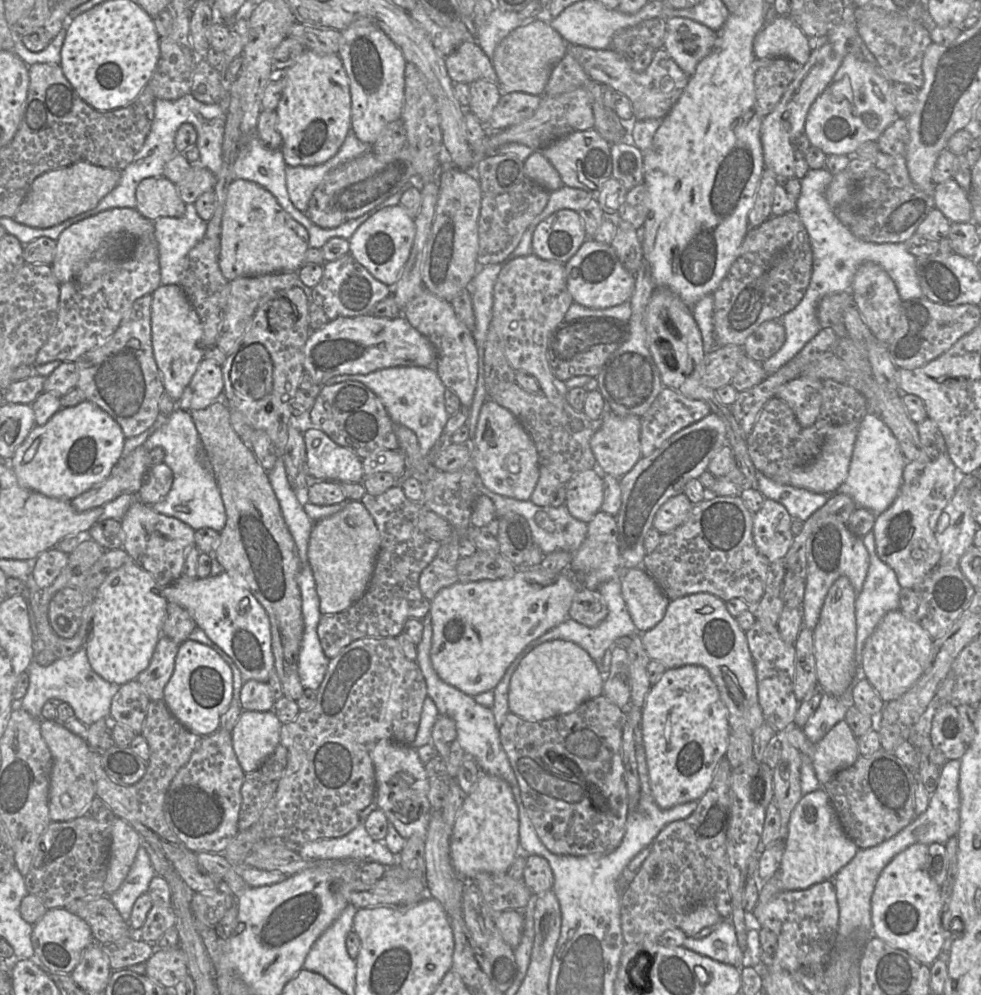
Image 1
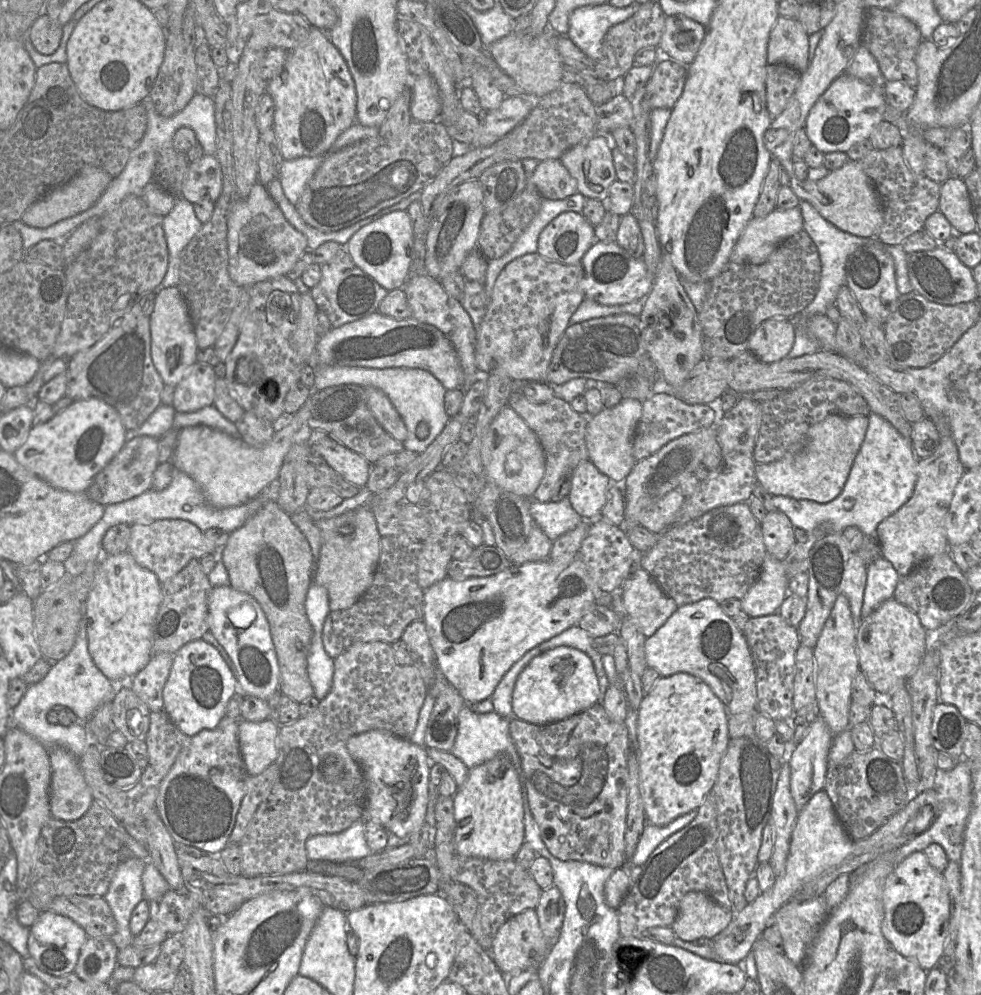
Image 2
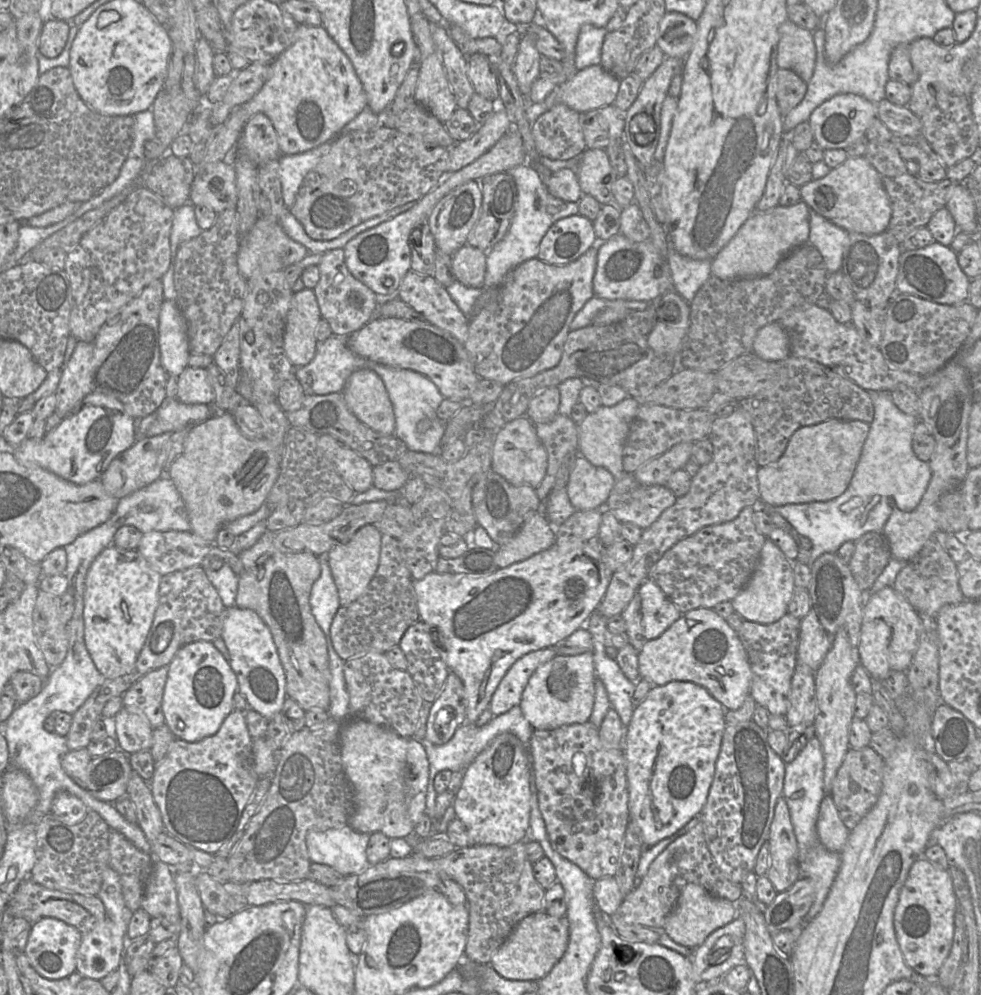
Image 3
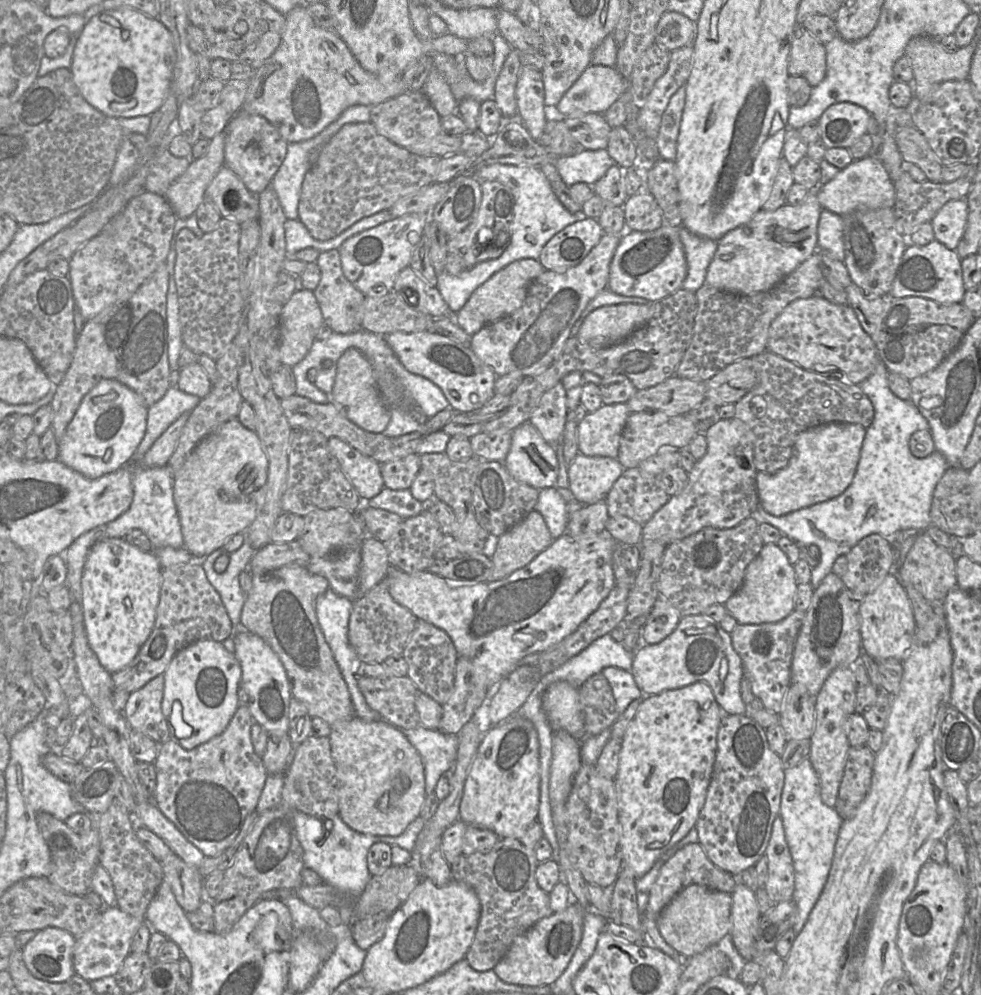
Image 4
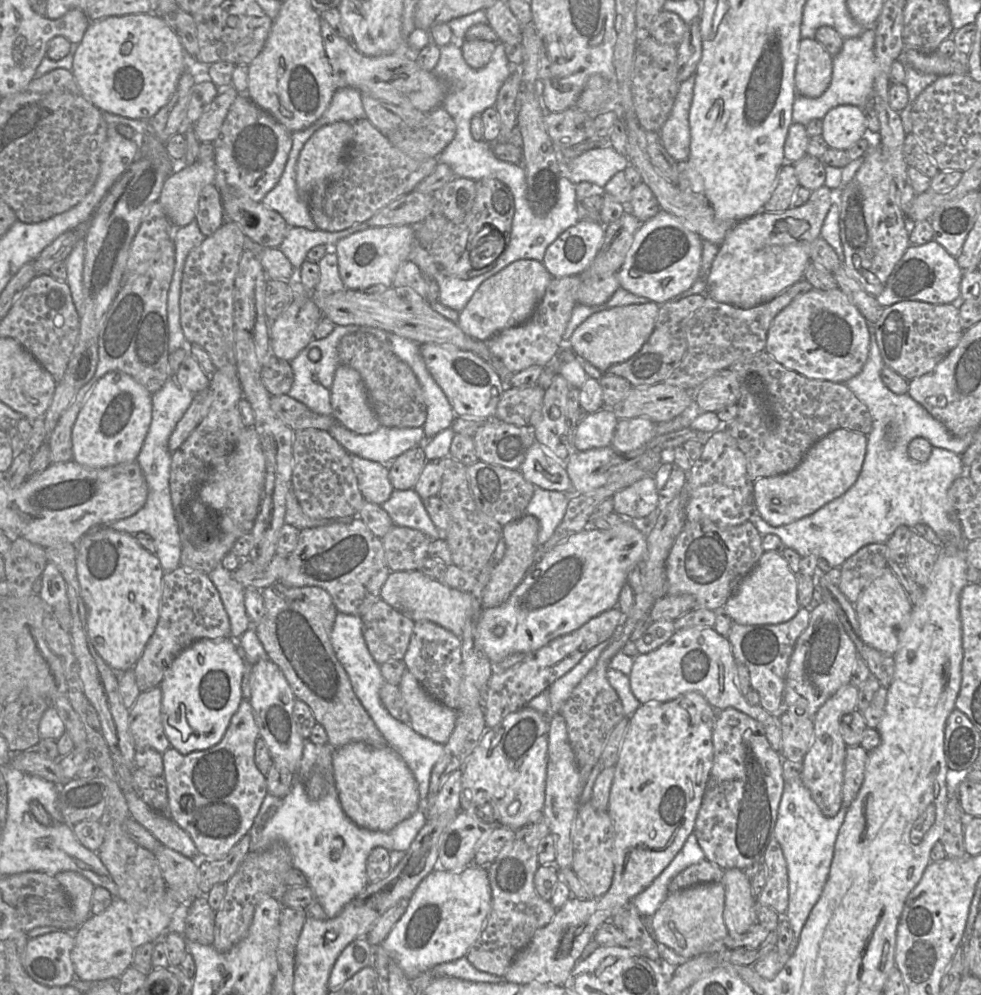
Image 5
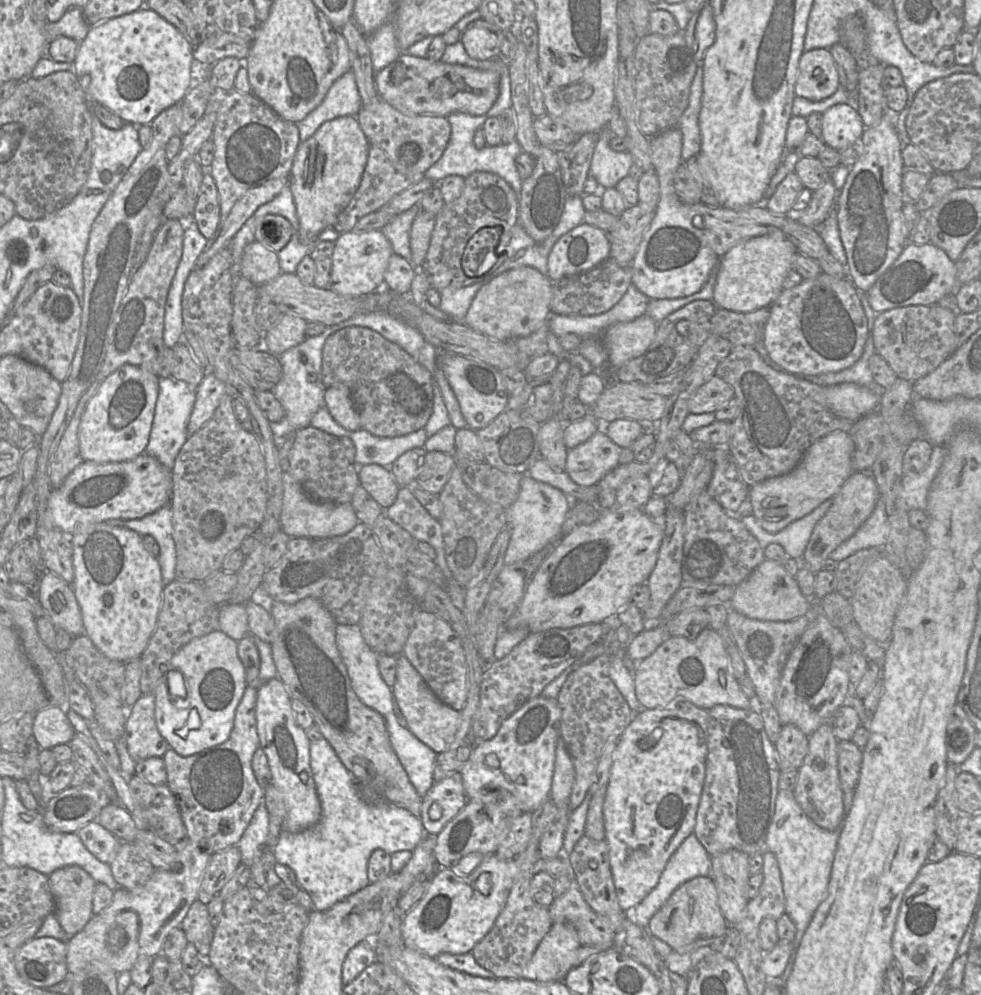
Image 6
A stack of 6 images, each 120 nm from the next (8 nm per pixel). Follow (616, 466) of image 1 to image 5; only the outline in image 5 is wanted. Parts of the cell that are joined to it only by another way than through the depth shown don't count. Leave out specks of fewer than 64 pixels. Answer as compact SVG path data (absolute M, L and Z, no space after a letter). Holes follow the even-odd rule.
M605 406L597 412L589 413L578 423L574 438L574 449L586 451L612 446L618 420L612 408Z

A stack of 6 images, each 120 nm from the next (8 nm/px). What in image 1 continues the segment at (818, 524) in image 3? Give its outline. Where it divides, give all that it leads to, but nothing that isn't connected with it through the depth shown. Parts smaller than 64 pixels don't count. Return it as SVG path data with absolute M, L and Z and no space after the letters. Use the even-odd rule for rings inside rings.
M868 412L859 425L848 476L837 493L849 495L857 507L866 508L877 516L896 499L906 463L899 442L890 428L876 414ZM756 470L758 490L765 499L782 504L792 517L806 521L815 511L826 504L832 494L814 493L806 489L779 484Z

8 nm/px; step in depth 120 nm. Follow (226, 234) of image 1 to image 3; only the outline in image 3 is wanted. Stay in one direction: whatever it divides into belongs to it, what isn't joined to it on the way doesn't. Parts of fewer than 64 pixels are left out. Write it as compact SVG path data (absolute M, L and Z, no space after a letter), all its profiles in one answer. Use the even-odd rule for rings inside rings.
M260 216L249 233L240 238L237 265L241 276L247 280L251 276L283 271L291 265L298 264L308 254L305 246L288 237L279 221Z

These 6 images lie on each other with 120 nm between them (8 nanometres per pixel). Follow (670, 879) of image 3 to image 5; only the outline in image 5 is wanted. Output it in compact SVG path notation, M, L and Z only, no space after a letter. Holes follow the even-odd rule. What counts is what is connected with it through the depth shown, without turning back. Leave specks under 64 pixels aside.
M703 859L677 874L669 883L669 893L677 892L698 884L721 882L724 870L719 866Z

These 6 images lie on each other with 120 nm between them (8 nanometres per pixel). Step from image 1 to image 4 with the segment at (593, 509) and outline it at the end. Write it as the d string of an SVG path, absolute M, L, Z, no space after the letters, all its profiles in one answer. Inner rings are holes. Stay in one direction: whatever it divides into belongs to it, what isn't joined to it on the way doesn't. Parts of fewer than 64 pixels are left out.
M578 453L568 467L567 487L574 501L591 505L605 500L624 470L617 458Z

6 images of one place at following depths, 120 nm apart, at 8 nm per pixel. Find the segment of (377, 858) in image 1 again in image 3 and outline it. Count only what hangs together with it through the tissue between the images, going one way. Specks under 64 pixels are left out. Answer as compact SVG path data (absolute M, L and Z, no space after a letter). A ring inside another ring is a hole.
M345 825L326 831L308 830L305 841L312 863L329 865L343 876L349 876L370 865L366 855L369 837L370 834Z

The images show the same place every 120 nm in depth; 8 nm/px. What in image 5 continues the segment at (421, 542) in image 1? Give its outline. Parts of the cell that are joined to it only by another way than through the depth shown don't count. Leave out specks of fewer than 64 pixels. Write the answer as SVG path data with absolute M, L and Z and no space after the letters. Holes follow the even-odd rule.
M381 598L359 618L363 638L377 664L403 659L415 621Z

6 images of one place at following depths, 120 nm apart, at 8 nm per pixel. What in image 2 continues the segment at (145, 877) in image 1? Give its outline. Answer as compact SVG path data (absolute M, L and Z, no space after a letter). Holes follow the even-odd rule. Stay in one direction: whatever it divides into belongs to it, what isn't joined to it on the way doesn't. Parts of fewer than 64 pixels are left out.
M126 831L124 834L124 847L127 849L127 854L129 856L124 858L124 860L122 860L117 866L109 888L103 896L116 921L116 932L111 939L119 950L127 947L128 945L132 945L132 939L134 936L130 931L131 914L136 905L144 899L142 874L146 863L150 861L147 846L136 841Z

